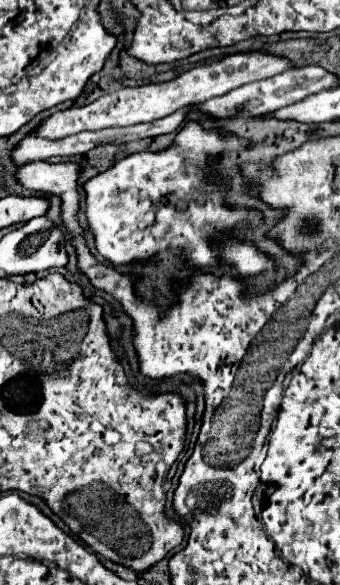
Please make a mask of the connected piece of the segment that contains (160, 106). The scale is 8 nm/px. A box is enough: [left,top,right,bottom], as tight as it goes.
[33,52,293,138]

